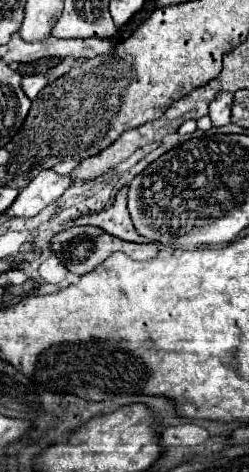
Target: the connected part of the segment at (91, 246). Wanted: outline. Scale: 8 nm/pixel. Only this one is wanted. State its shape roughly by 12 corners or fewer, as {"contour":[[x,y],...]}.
{"contour":[[70,227],[50,241],[62,265],[84,275],[122,251],[146,261],[156,243],[128,243],[98,227]]}

